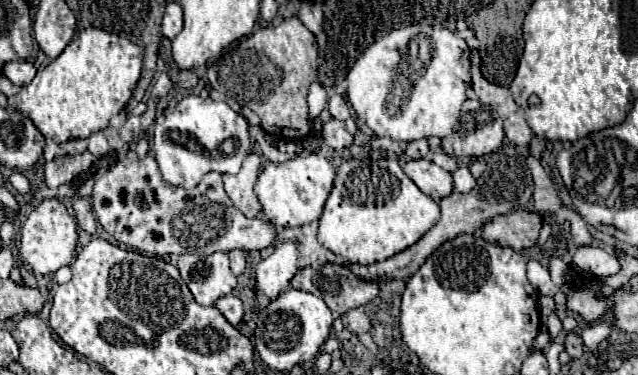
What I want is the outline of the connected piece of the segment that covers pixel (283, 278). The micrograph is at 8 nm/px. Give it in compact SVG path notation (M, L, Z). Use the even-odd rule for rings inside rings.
M281 243L273 255L263 259L255 271L255 295L275 299L297 271L297 245Z

